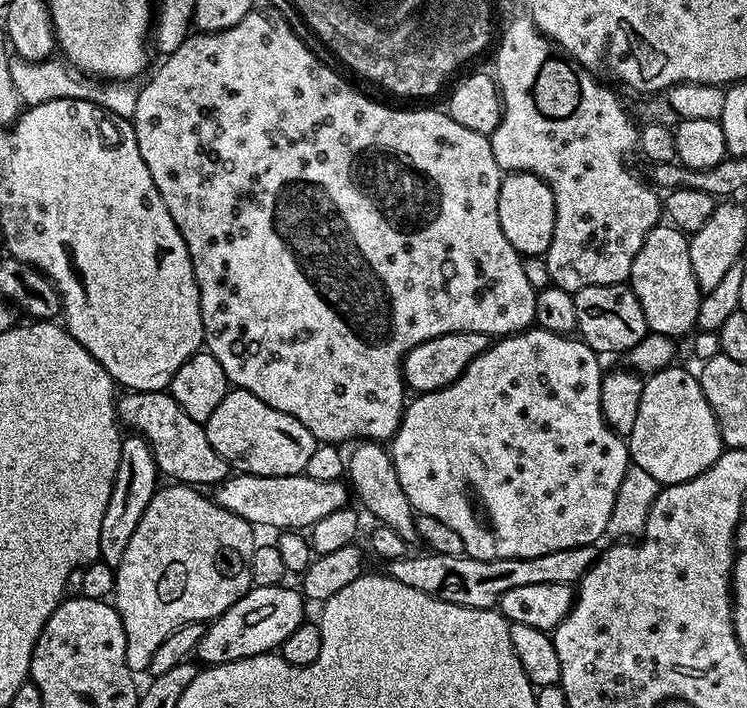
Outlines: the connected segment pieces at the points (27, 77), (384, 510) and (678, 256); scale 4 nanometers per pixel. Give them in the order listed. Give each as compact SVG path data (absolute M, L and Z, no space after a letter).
M49 58L42 63L13 61L11 63L11 78L14 79L14 88L18 91L25 107L70 97L75 100L91 100L93 104L107 109L115 116L131 119L134 108L137 106L139 87L135 83L131 81L98 81L93 77L76 75L63 61L56 58Z
M360 442L346 456L346 480L351 491L360 499L359 507L365 513L377 516L383 527L394 530L398 538L412 542L417 539L416 521L418 513L412 507L410 498L406 498L406 490L402 490L402 482L398 482L398 474L394 470L392 453L383 443Z
M661 222L646 234L646 242L642 242L642 250L638 250L634 266L630 266L627 283L638 298L638 306L642 306L642 314L646 314L649 333L657 336L679 338L696 328L702 293L690 266L688 241L679 228Z

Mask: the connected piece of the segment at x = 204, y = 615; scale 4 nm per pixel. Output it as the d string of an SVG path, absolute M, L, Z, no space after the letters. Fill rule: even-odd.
M175 482L167 486L157 487L150 506L146 506L146 514L142 514L142 522L138 522L138 530L134 530L134 538L130 538L130 546L126 546L126 554L122 554L122 562L114 569L114 607L126 630L126 666L134 674L147 673L154 650L174 630L184 624L215 620L253 587L250 558L258 543L258 537L252 533L255 532L253 525L218 506L215 499L208 497L207 500L200 493L203 491L195 487Z

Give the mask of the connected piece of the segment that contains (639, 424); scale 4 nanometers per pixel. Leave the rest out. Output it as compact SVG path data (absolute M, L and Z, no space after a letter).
M676 367L663 368L644 380L642 402L638 402L638 419L634 422L634 430L626 438L631 463L646 470L646 474L651 474L662 486L681 484L702 474L722 451L720 427L710 410L710 402L706 402L706 394L702 394L699 379L693 373L691 376L686 369Z

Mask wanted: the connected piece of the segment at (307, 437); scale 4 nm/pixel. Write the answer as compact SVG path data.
M233 387L226 398L218 402L204 429L210 446L218 450L229 469L255 476L301 475L318 443L298 418L290 418L290 414L282 414L282 410L274 410L274 406L266 406L262 398L238 387Z

